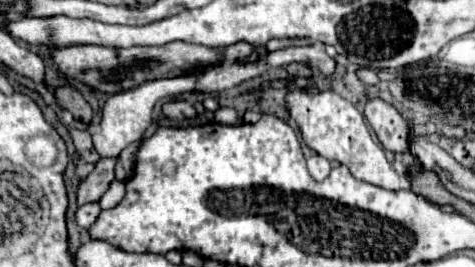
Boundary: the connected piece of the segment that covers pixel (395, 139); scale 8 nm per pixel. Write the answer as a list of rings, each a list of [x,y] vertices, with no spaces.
[[[373,98],[365,104],[365,118],[375,130],[385,150],[407,152],[409,150],[409,124],[407,120],[385,100]]]

